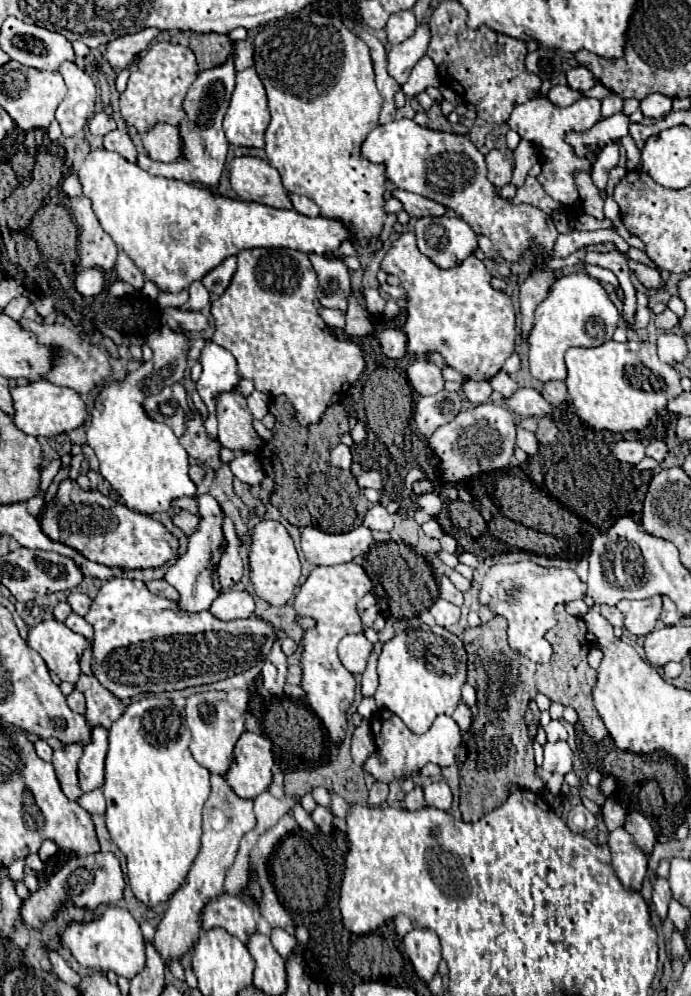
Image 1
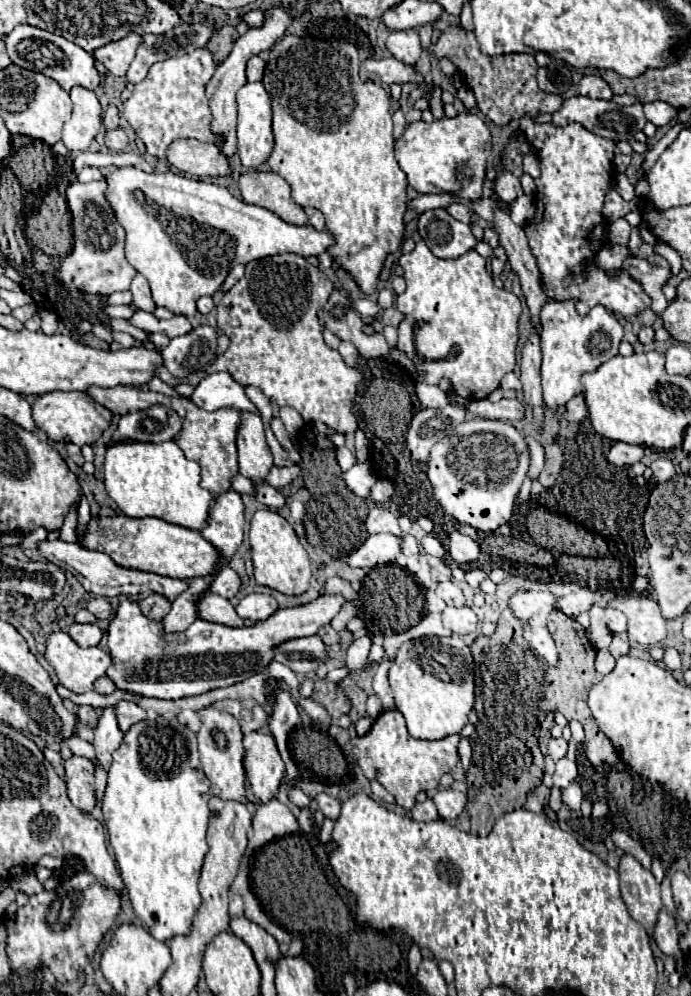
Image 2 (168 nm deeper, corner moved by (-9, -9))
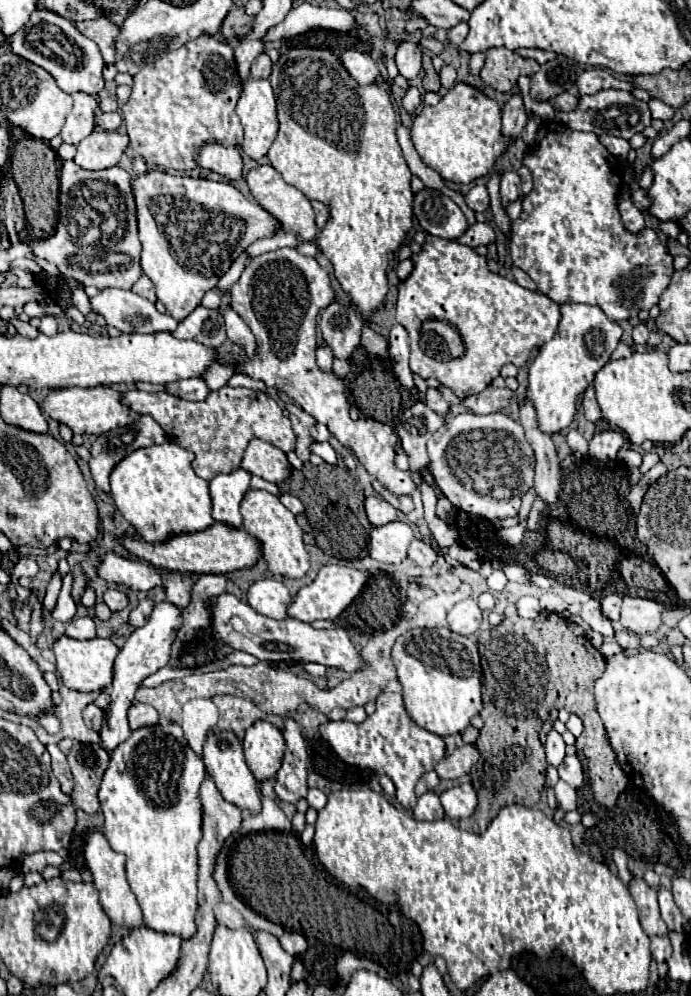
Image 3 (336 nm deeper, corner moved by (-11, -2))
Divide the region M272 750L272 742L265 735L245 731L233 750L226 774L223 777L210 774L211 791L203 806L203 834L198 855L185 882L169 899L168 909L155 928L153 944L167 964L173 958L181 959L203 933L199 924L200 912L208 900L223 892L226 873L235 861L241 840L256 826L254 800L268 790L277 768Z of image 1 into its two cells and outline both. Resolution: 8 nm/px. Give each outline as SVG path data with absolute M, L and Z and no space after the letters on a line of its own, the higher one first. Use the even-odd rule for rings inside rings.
M245 731L238 739L223 778L240 799L254 801L268 790L277 768L272 750L271 740L263 734Z
M211 773L209 784L211 791L203 806L203 834L198 855L186 875L185 882L169 899L168 909L155 928L153 944L167 964L173 958L181 959L203 933L199 924L200 912L208 900L223 892L226 873L235 861L240 842L257 823L253 800L240 799L220 774Z

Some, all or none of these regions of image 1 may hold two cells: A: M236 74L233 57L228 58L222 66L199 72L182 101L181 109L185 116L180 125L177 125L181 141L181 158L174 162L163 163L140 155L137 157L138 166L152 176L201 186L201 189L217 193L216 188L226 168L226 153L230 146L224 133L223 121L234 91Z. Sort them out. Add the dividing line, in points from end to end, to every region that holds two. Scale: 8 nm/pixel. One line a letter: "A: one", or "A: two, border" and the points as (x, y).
A: one

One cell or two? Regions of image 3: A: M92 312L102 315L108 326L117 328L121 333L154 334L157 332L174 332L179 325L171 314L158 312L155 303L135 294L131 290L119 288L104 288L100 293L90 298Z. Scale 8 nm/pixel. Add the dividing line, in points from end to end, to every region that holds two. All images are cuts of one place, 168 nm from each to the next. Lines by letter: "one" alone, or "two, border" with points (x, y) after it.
A: one

